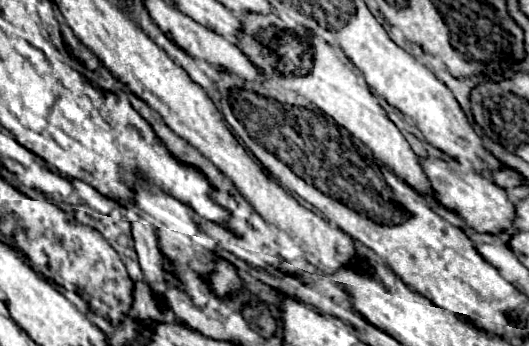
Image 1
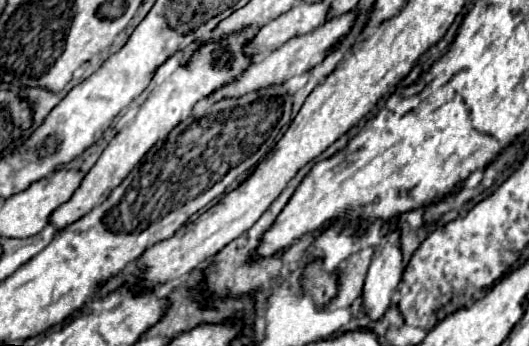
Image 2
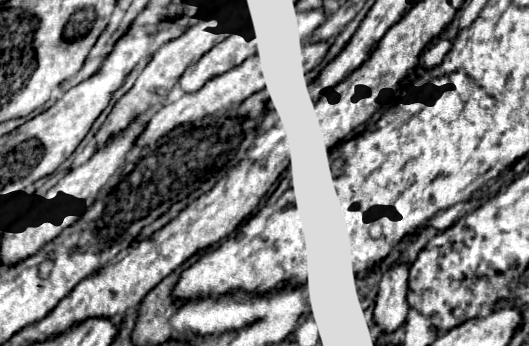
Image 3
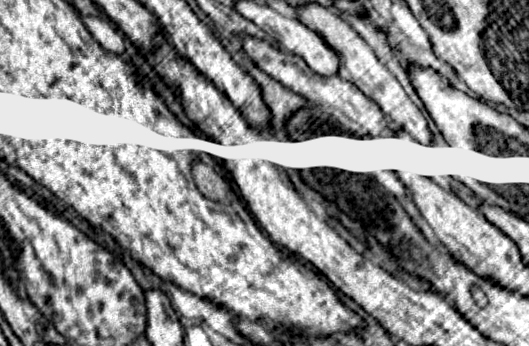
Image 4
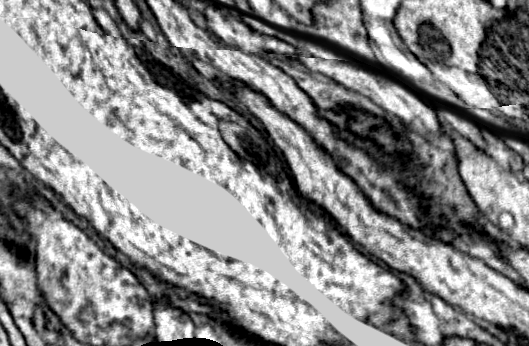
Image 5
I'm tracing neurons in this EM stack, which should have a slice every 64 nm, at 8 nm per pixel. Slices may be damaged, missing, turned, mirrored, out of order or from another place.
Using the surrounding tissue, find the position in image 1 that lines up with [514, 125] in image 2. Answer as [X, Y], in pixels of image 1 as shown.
[3, 123]

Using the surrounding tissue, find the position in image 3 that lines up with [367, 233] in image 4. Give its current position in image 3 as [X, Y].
[141, 220]

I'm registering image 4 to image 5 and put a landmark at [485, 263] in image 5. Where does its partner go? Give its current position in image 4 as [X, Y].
[455, 311]

